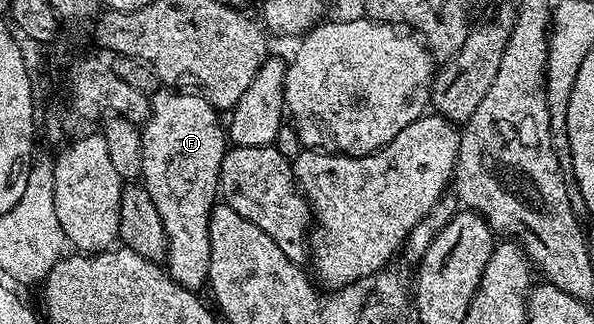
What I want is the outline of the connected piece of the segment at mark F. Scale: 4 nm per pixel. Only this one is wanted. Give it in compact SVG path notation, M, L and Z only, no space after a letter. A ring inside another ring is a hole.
M159 89L150 96L149 114L141 127L143 148L141 149L141 185L153 197L153 205L161 217L161 225L167 238L165 270L176 283L188 290L198 292L199 286L207 283L209 273L209 221L211 211L217 205L219 170L223 152L229 143L225 138L225 127L219 124L220 112L201 96L178 89Z

